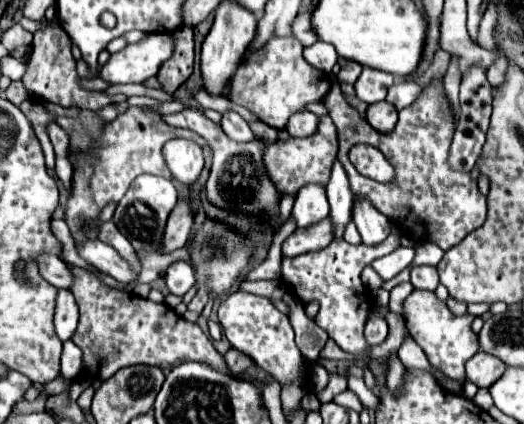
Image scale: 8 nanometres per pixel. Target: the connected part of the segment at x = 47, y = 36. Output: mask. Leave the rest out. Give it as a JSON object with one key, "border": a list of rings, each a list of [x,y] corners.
{"border":[[[43,25],[33,33],[31,57],[27,61],[27,71],[23,75],[23,85],[31,99],[51,101],[63,107],[79,107],[89,111],[99,111],[105,105],[125,101],[123,95],[105,95],[101,91],[89,91],[81,87],[81,77],[77,75],[75,59],[71,55],[69,37],[59,25]]]}

